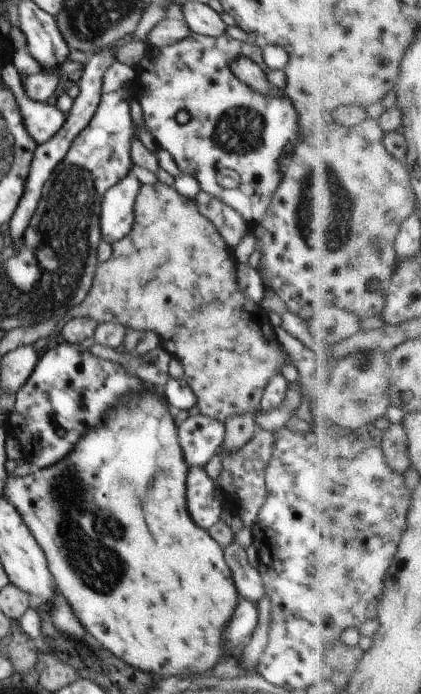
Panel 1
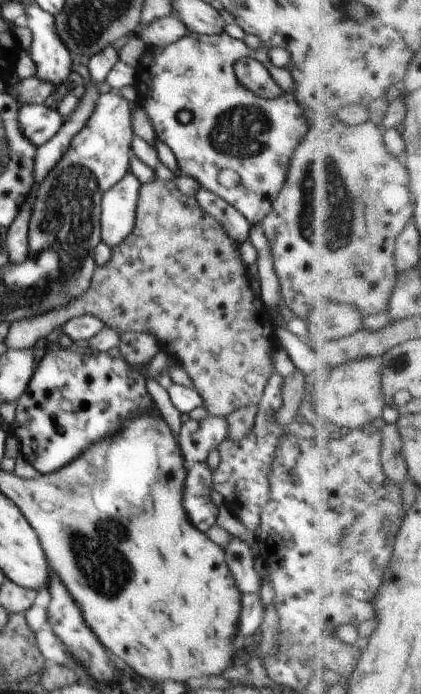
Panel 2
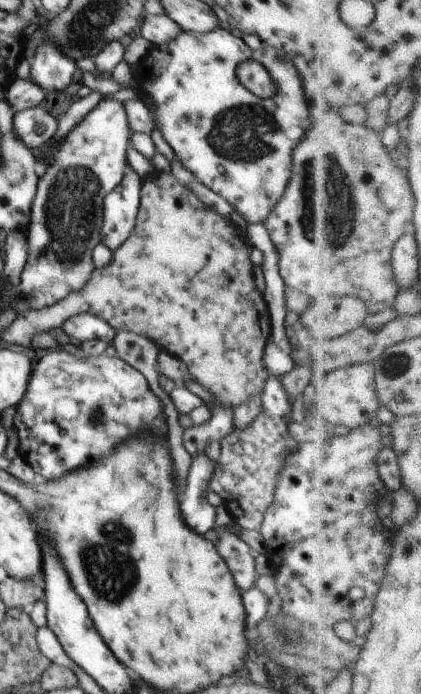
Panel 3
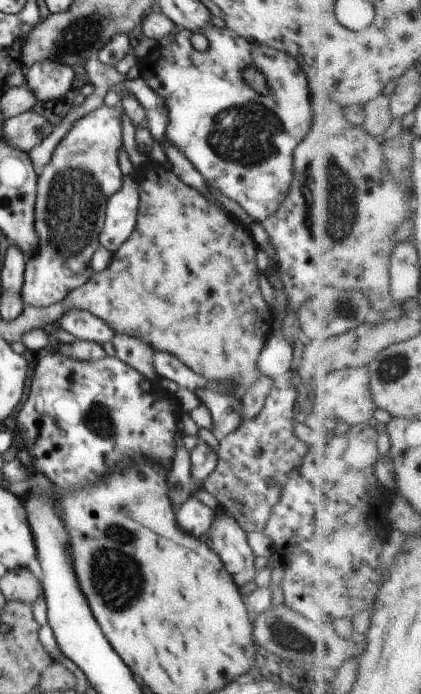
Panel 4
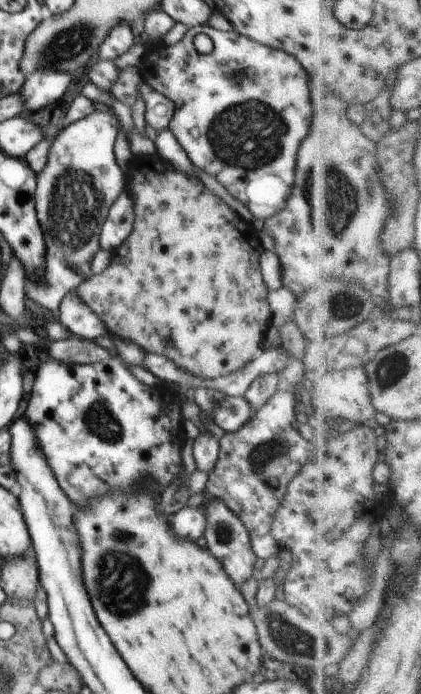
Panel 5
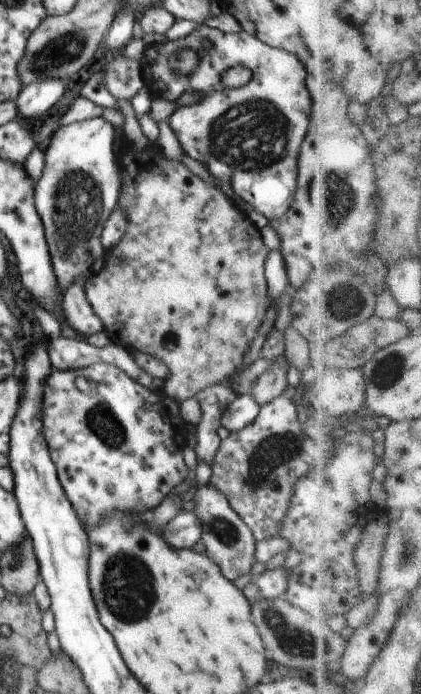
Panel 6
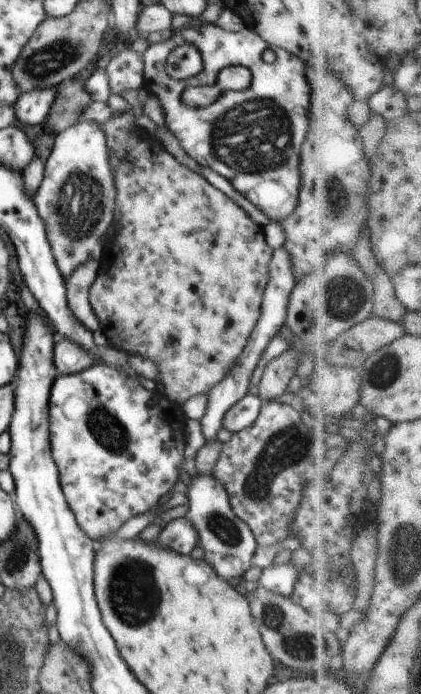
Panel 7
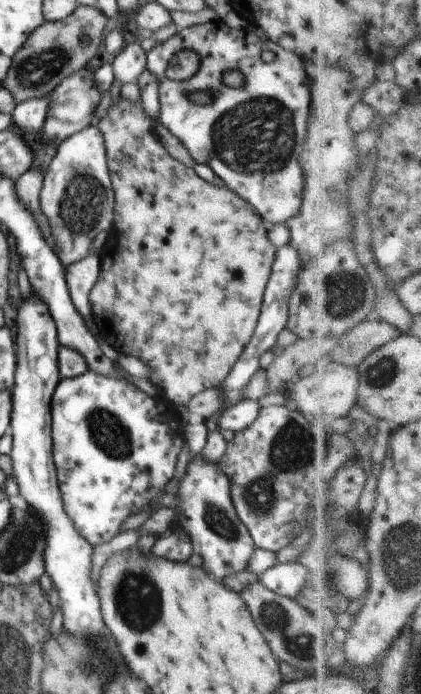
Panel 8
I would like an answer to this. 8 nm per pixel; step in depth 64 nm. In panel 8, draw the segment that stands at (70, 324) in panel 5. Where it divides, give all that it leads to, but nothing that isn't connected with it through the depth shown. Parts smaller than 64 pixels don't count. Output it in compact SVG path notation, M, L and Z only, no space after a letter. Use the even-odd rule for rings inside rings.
M90 254L74 264L65 268L65 279L70 293L70 298L79 316L90 322L93 320L89 294L96 284L101 269L101 262L98 255Z

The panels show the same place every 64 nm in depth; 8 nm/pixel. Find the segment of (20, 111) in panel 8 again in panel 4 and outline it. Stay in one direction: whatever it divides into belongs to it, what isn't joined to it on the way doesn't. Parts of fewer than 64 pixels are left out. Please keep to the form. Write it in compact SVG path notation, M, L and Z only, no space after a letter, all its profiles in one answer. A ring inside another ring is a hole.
M36 62L25 74L26 88L30 88L38 102L64 98L74 80L74 69L60 62Z

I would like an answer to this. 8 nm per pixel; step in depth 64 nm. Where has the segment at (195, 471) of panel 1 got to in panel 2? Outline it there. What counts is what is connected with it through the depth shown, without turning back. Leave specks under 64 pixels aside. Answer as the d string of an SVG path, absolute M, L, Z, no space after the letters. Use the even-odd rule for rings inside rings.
M205 462L194 464L187 470L184 490L182 492L182 506L190 524L202 532L212 528L218 518L219 506L212 502L213 470Z

